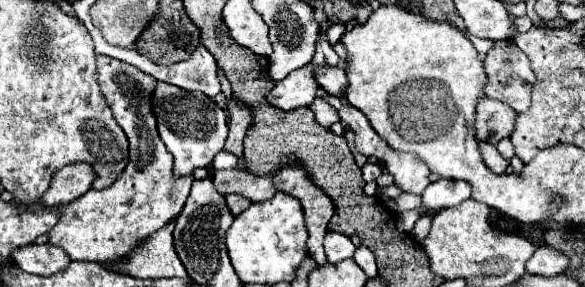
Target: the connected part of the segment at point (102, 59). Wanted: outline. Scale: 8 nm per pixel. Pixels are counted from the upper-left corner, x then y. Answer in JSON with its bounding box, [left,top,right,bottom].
[48,56,194,264]

